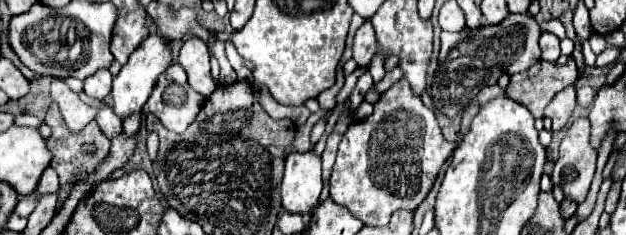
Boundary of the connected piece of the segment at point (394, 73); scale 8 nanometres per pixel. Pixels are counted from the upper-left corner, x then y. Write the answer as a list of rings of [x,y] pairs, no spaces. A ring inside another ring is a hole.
[[[396,67],[396,69],[392,69],[392,71],[388,71],[386,73],[386,77],[376,85],[376,89],[382,93],[382,91],[386,91],[386,89],[390,89],[396,81],[400,81],[402,79],[402,75],[400,75],[400,69]]]

